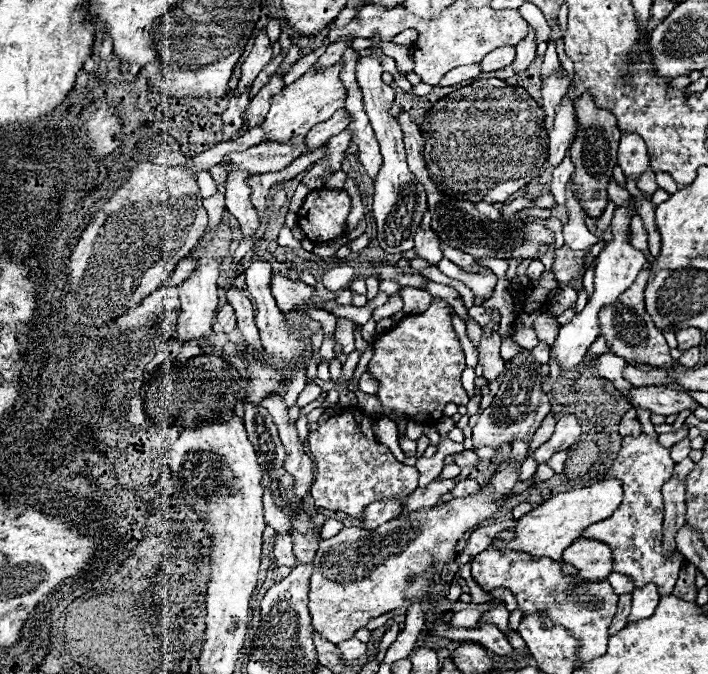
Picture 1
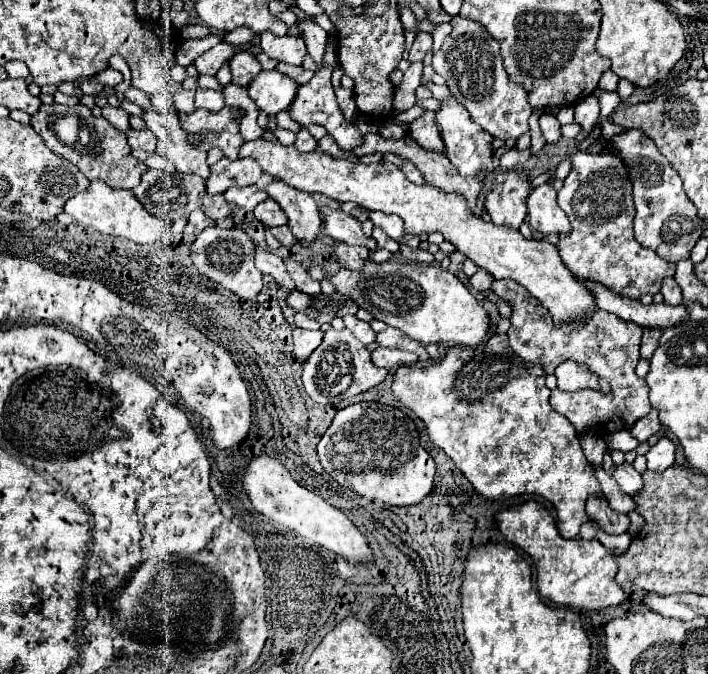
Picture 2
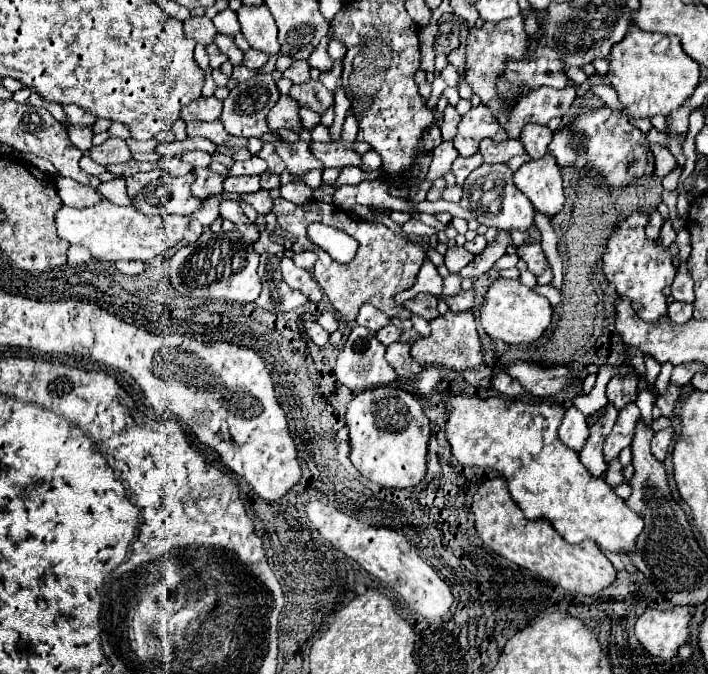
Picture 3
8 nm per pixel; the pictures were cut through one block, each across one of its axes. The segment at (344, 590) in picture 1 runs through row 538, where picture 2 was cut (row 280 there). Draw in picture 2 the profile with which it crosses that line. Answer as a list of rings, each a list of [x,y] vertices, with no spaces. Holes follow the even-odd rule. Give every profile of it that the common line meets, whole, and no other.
[[[366,260],[362,270],[340,268],[334,276],[324,270],[322,280],[328,278],[336,292],[354,300],[368,310],[376,320],[402,330],[412,340],[422,344],[446,342],[450,346],[476,346],[486,340],[488,314],[470,294],[470,290],[448,270],[432,264],[376,264]]]

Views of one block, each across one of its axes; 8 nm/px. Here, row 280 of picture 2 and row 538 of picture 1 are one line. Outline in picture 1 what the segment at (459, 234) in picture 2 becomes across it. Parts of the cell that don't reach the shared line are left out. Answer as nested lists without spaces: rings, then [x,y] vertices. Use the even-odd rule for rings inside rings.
[[[608,478],[602,482],[596,482],[588,488],[578,488],[570,492],[562,492],[540,504],[536,510],[528,512],[524,518],[518,520],[518,526],[514,528],[516,538],[510,542],[500,542],[500,550],[518,550],[532,556],[548,556],[552,560],[560,560],[562,552],[580,538],[580,532],[588,528],[588,524],[596,524],[600,520],[606,520],[616,512],[622,500],[622,488],[620,480]]]

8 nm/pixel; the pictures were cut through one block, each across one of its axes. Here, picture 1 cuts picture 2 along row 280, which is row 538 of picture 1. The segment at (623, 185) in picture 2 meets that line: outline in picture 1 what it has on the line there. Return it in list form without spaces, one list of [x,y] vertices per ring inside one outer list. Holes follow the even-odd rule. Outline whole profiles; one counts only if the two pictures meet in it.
[[[642,432],[638,438],[632,438],[632,436],[624,438],[616,462],[602,476],[602,480],[606,480],[606,478],[622,480],[624,500],[622,500],[620,508],[610,518],[588,526],[582,534],[582,538],[602,540],[612,548],[614,572],[630,576],[634,580],[636,588],[646,586],[648,582],[654,582],[658,586],[660,594],[672,592],[678,572],[682,568],[680,554],[674,554],[670,558],[666,558],[662,554],[664,504],[662,504],[660,488],[664,482],[670,480],[672,468],[674,468],[674,462],[670,458],[670,448],[660,446],[660,442],[654,440],[652,436]]]

